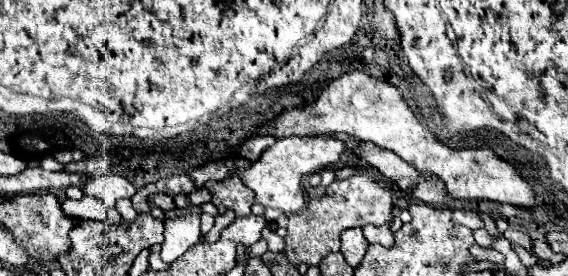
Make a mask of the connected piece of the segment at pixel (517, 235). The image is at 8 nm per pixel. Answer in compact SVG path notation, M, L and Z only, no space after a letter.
M507 229L503 233L503 236L512 244L519 244L523 246L527 251L529 251L532 255L535 255L532 250L532 239L525 233L513 229Z

